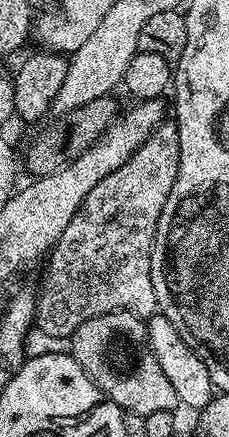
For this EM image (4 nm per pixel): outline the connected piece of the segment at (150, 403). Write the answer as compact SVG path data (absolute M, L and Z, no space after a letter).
M109 312L96 318L88 318L84 326L74 331L70 352L74 361L84 370L84 374L88 374L95 386L112 402L116 402L116 406L120 406L123 412L147 416L156 414L156 410L174 412L179 407L176 390L172 390L172 382L168 382L164 370L160 370L160 362L156 362L156 354L152 354L152 346L146 333L146 321L138 316L133 316L130 312Z

